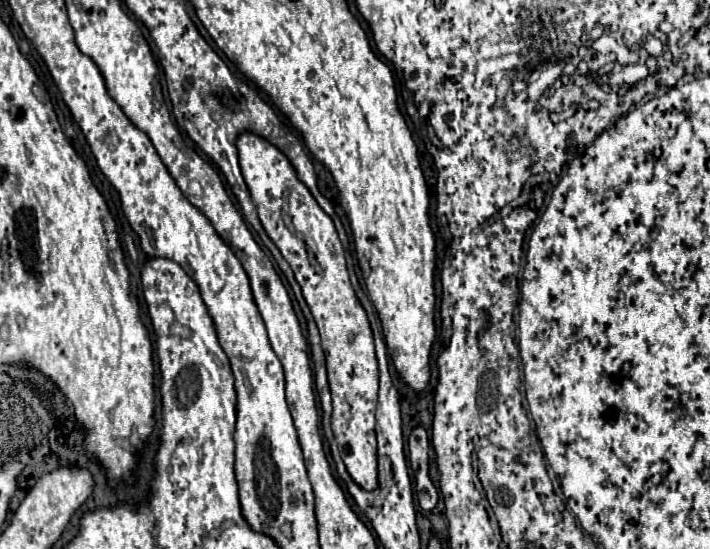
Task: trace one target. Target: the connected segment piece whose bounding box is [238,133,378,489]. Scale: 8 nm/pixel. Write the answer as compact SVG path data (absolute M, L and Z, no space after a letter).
M250 133L242 135L242 139L238 139L238 155L242 175L258 209L262 227L292 267L296 281L302 287L302 295L318 325L332 397L332 431L342 461L360 487L374 489L374 409L378 401L378 363L374 355L370 323L350 285L344 249L334 223L320 209L320 205L314 203L314 197L294 175L288 159L274 145L266 143L266 139Z

